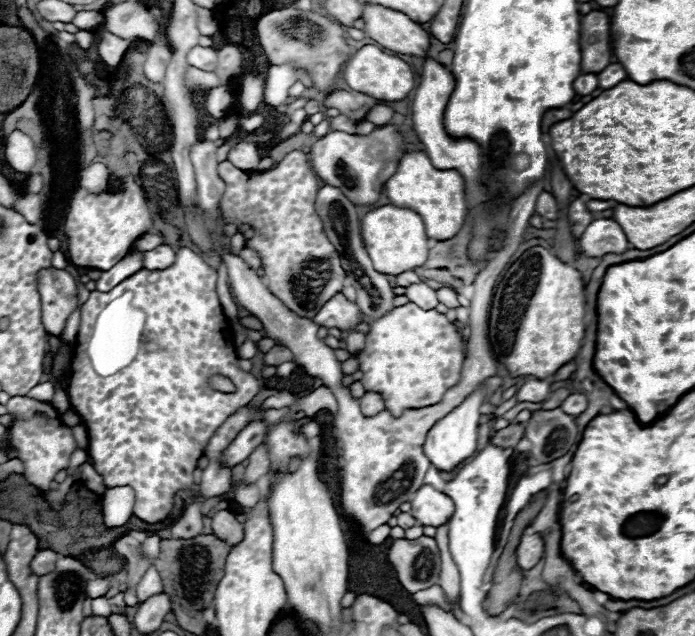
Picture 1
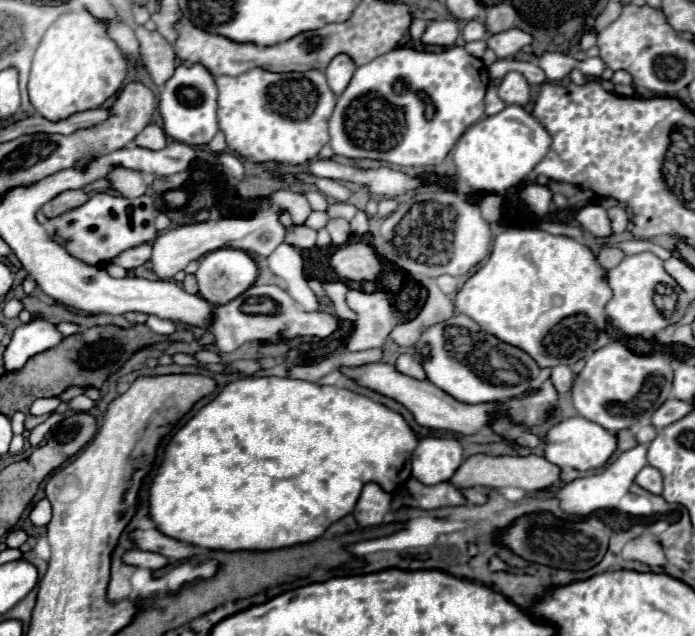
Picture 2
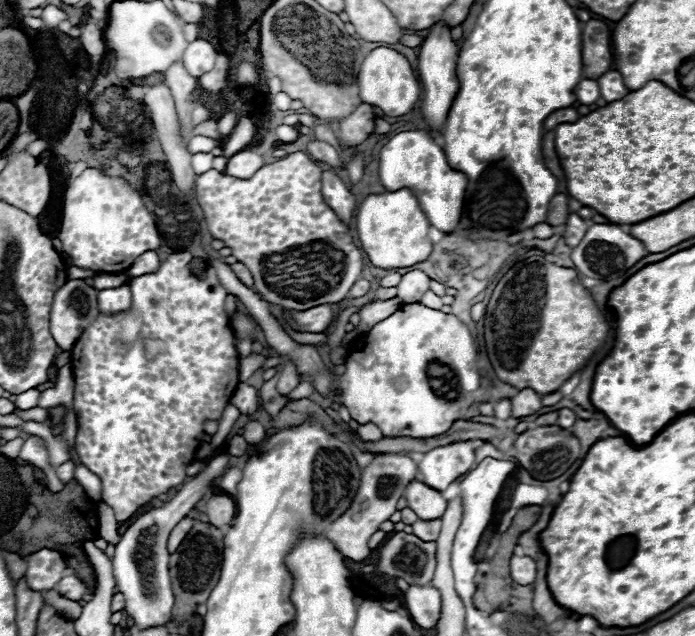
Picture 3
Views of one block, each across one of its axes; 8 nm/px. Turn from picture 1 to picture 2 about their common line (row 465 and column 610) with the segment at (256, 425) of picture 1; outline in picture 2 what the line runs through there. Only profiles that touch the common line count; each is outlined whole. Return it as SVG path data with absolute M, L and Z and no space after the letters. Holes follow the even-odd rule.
M588 204L588 206L584 206L584 208L578 212L576 220L580 222L580 226L582 226L586 232L590 232L590 234L594 234L594 236L598 236L598 238L608 238L608 236L612 236L608 212L606 212L606 208L602 208L600 204Z

